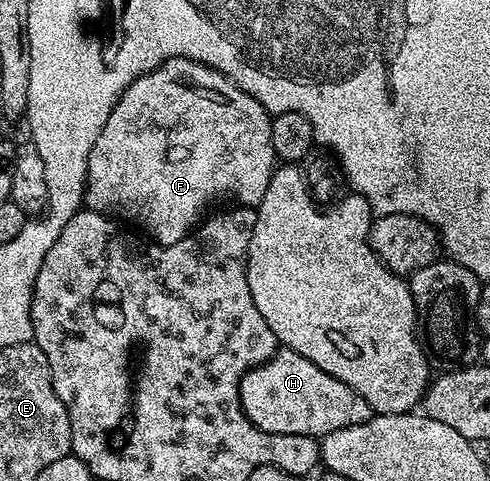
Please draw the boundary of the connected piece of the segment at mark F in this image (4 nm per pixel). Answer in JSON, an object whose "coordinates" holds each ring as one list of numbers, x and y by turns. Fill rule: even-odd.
{"coordinates":[[173,57,168,59,160,67,156,67,152,71,148,71,144,75,140,75,140,79,136,79,129,85,120,95,118,102,112,107,112,111,108,115,108,123,104,123,104,131,100,131,100,135,96,135,96,143,92,143,92,151,88,155,88,171,86,172,86,196,84,198,85,204,93,209,95,213,104,213,111,219,117,219,119,222,127,223,131,221,134,225,139,225,143,229,147,238,153,239,159,245,174,245,180,239,184,239,190,232,207,216,209,205,214,205,217,201,230,201,226,203,237,203,242,207,256,207,264,199,264,191,268,191,268,183,272,179,276,168,276,158,274,155,274,148,272,147,272,127,270,126,271,114,266,112,264,106,256,103,256,99,252,95,248,95,244,91,240,91,240,87,236,87,230,80,224,76,223,73,217,73,215,69,210,69,207,65,196,63,187,57]]}

